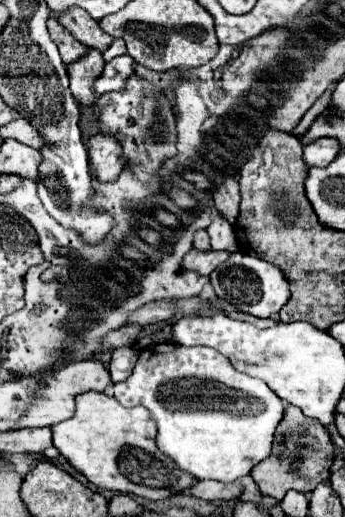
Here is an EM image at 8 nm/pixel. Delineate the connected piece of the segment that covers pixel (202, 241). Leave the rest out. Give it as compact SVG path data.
M198 229L194 233L194 249L198 249L198 251L210 251L210 237L208 237L208 233L204 229Z

